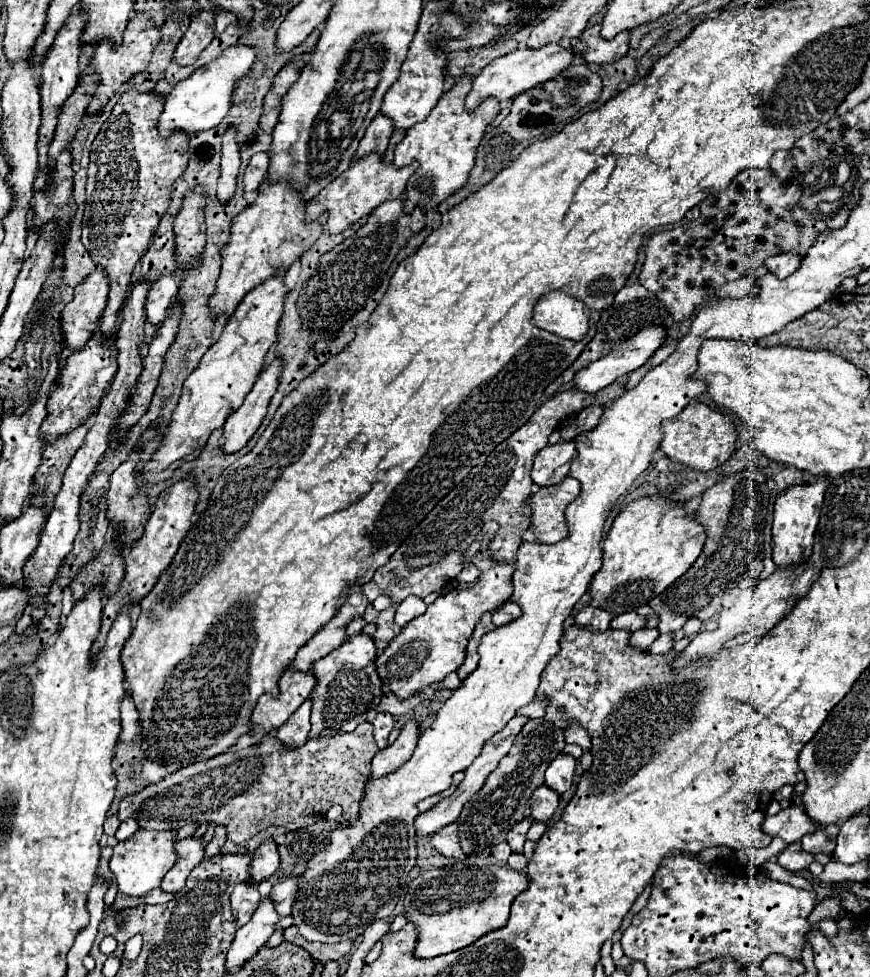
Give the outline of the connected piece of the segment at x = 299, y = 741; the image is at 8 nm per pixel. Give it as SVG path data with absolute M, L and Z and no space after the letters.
M306 700L284 724L284 728L278 728L276 738L282 742L284 748L300 748L308 740L308 728L310 728L310 700Z

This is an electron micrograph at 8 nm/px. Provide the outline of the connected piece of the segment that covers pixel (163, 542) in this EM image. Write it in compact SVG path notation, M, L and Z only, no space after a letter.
M180 480L178 484L170 486L166 492L160 494L158 502L156 502L156 510L152 512L148 524L144 526L144 534L138 540L136 546L132 546L128 552L124 552L124 580L120 584L120 590L110 596L106 600L104 606L104 624L102 624L102 634L108 632L108 626L116 620L118 612L126 606L126 604L140 604L140 600L154 588L154 584L158 582L160 574L170 566L174 554L178 552L180 542L184 540L184 536L188 534L192 522L192 514L194 514L194 506L198 500L198 492L196 488L192 488L192 480Z

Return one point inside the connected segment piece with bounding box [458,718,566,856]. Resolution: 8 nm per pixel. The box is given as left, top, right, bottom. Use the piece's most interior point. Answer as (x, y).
(484, 821)

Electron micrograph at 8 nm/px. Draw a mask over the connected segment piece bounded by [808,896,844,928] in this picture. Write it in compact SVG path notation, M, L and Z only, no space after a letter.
M824 898L814 910L812 910L812 914L810 914L810 924L812 924L812 928L818 924L818 920L822 920L822 918L836 918L838 914L842 914L844 912L844 908L842 908L842 904L840 904L840 900L838 898Z

